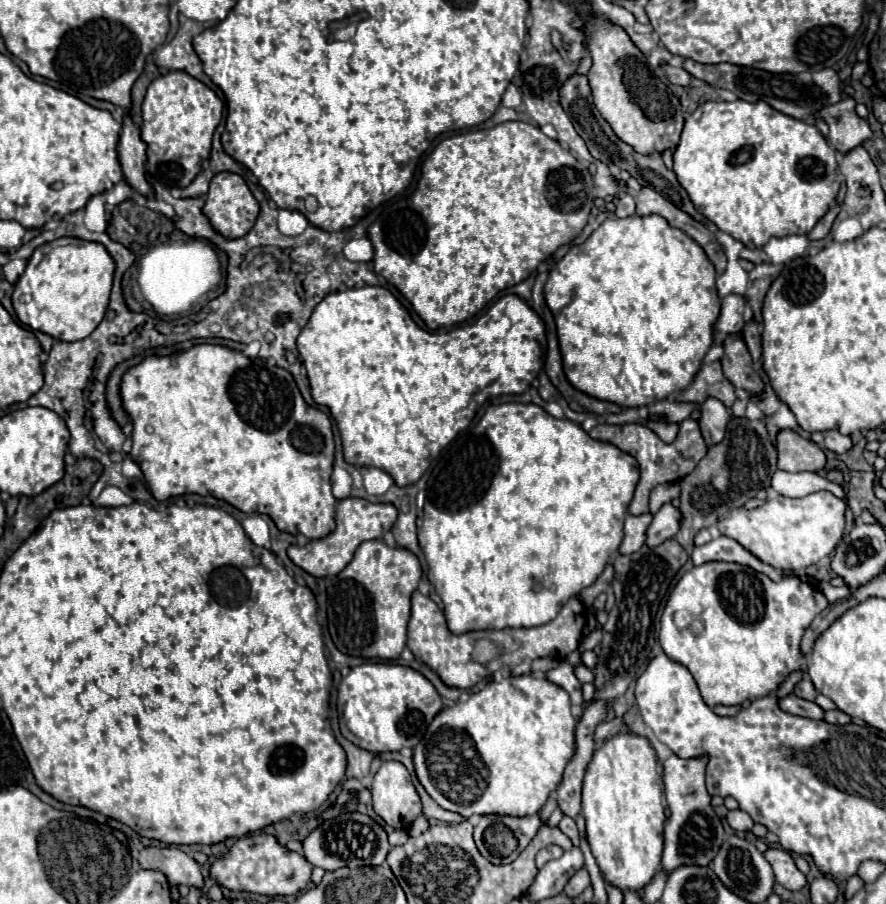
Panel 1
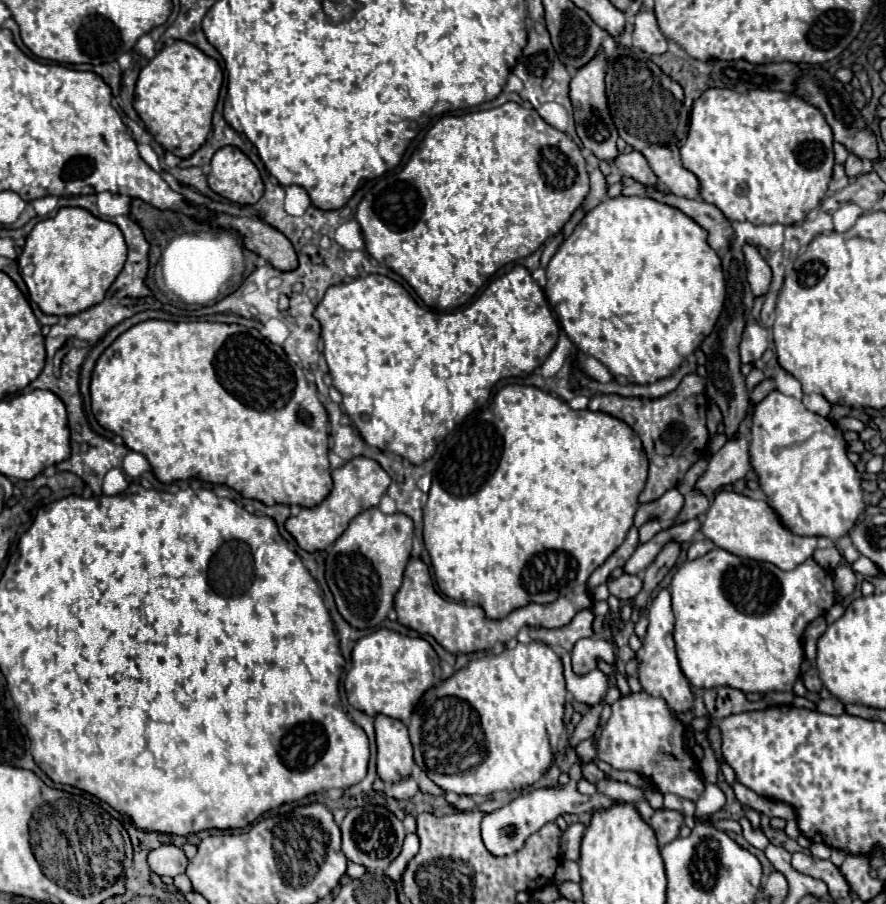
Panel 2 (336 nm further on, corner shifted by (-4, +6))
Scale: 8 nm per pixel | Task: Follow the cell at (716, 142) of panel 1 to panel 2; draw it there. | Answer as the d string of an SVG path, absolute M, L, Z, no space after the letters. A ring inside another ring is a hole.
M708 88L692 106L688 138L680 148L682 164L698 176L702 200L714 204L732 222L802 222L826 196L834 166L832 130L816 106L792 96L794 94L780 94L774 90L750 90L746 94L738 94L728 88Z

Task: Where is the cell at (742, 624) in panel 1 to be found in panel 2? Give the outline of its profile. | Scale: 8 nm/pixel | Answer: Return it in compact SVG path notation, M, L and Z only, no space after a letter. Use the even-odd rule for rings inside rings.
M714 548L696 560L686 560L674 574L670 592L676 618L674 642L684 676L698 688L732 686L744 694L792 690L804 658L804 630L816 616L834 606L832 572L818 566L814 558L808 558L794 570L784 572L768 562L740 558L722 548Z

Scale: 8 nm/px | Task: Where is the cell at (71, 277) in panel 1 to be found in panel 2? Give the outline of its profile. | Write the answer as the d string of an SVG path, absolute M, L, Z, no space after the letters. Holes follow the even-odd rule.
M64 206L56 212L52 218L40 220L32 232L26 238L26 244L22 248L22 254L18 258L20 274L28 286L30 298L40 306L44 314L54 314L54 316L72 316L78 314L94 304L98 304L110 284L116 280L120 274L124 262L126 262L126 242L120 232L120 228L114 222L100 220L92 216L84 208L74 208L74 206Z

